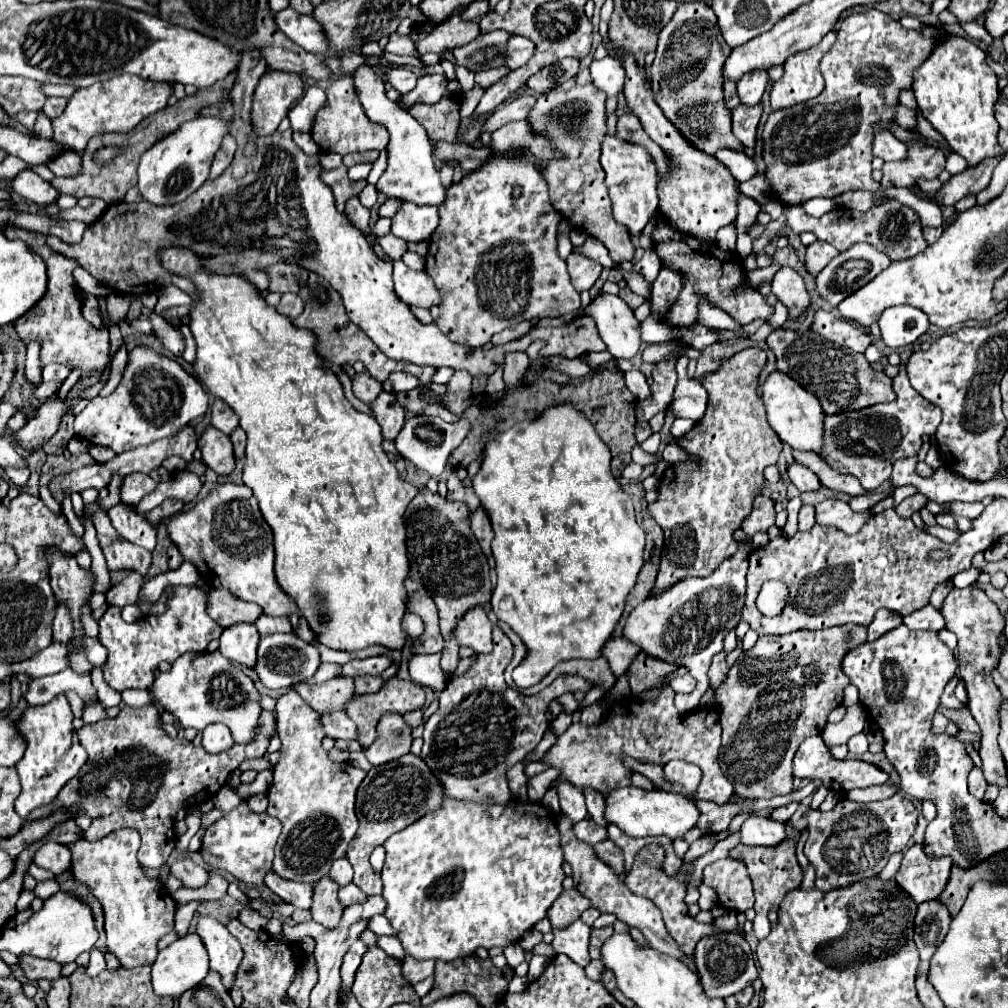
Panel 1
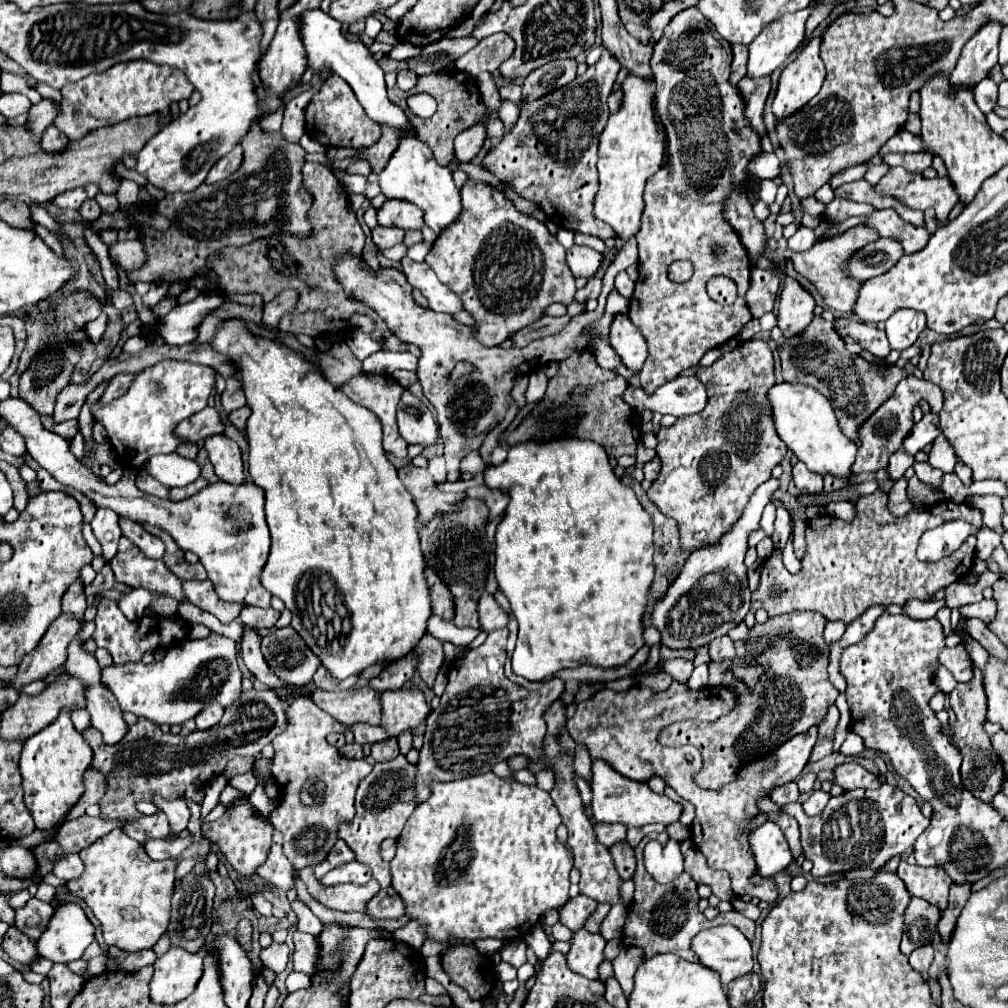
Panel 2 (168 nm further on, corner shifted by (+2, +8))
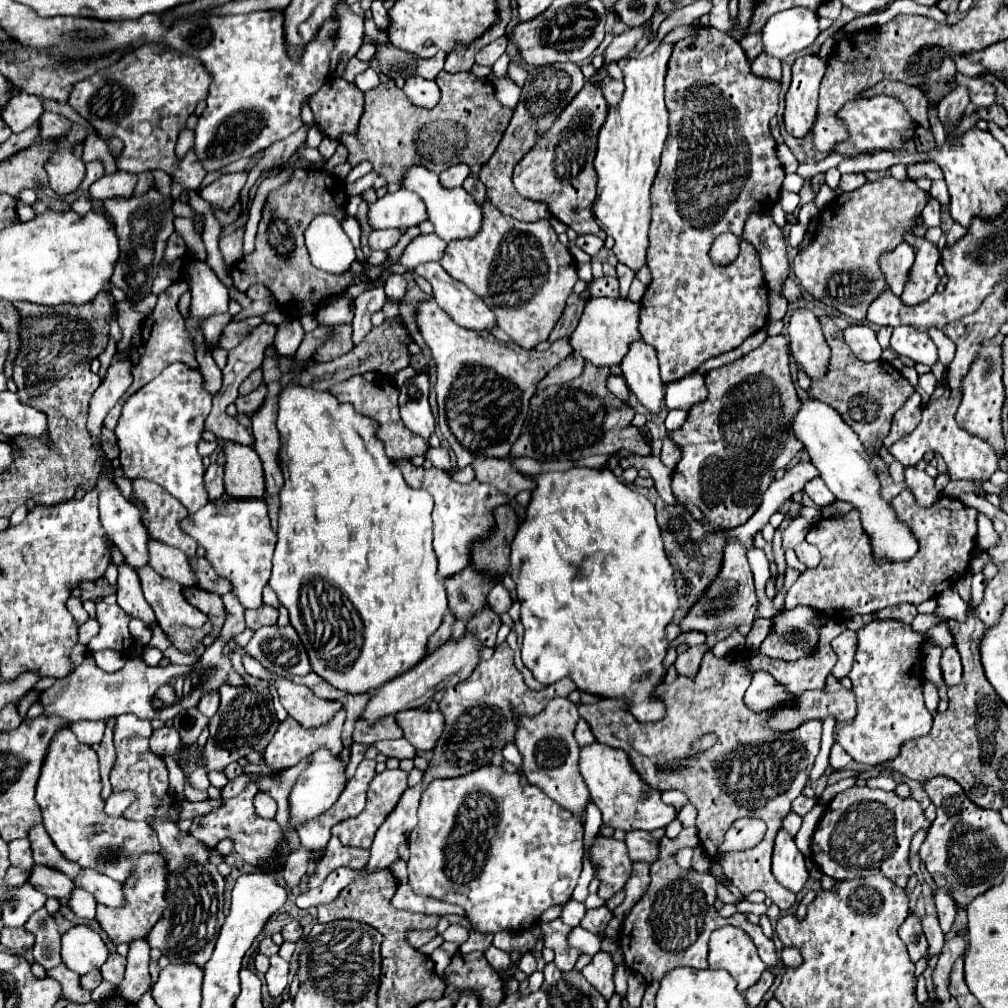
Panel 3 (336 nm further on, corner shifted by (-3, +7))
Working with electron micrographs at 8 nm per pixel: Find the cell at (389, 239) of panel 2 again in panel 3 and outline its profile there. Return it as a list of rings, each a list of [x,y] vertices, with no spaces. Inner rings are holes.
[[[381,229],[381,231],[371,231],[369,235],[369,245],[371,249],[381,249],[381,251],[387,251],[391,249],[401,237],[401,231],[399,229]]]

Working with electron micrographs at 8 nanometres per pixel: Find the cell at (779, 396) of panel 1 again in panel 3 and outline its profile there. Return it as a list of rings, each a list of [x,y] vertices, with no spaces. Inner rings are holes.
[[[807,399],[801,401],[801,407],[797,415],[793,417],[793,433],[797,441],[803,443],[807,449],[811,463],[817,467],[821,479],[829,487],[829,491],[841,499],[853,503],[855,509],[861,511],[861,521],[865,531],[873,539],[873,553],[879,559],[887,561],[907,561],[911,559],[919,545],[913,537],[913,533],[899,523],[895,517],[893,509],[889,507],[889,501],[879,497],[879,481],[875,467],[871,465],[871,457],[863,449],[859,437],[855,437],[855,431],[845,425],[845,421],[831,409],[831,405],[817,401],[817,399]]]

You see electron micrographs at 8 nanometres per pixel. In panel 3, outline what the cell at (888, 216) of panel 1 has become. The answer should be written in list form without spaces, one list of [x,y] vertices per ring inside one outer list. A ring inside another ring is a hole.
[[[913,231],[905,233],[905,243],[909,243],[915,249],[915,263],[909,271],[911,277],[905,285],[901,299],[907,305],[917,305],[931,297],[939,283],[939,277],[935,273],[935,267],[939,263],[939,247],[927,241],[925,237],[915,235]]]

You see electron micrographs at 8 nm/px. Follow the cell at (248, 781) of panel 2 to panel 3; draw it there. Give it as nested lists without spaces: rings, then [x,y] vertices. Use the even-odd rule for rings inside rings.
[[[259,791],[257,797],[255,797],[255,809],[257,809],[257,813],[261,817],[269,817],[271,819],[275,815],[275,811],[277,811],[277,803],[267,793]]]

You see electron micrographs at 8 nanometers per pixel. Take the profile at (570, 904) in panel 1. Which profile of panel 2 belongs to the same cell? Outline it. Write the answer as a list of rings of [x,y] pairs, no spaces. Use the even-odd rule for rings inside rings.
[[[578,896],[578,898],[570,898],[564,906],[562,906],[562,910],[560,910],[560,922],[564,924],[564,926],[568,926],[570,930],[580,930],[580,928],[584,928],[584,924],[586,924],[586,920],[590,918],[590,914],[596,910],[596,906],[598,906],[598,902],[594,902],[594,900],[590,900],[588,896]]]

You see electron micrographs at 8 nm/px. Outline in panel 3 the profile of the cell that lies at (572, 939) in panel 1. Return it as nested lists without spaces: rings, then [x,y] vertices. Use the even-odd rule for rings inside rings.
[[[599,951],[599,953],[593,955],[591,963],[581,969],[581,975],[583,975],[605,999],[609,999],[611,993],[615,991],[615,989],[613,989],[613,967],[615,967],[615,963],[613,963],[611,955],[605,953],[605,951]]]

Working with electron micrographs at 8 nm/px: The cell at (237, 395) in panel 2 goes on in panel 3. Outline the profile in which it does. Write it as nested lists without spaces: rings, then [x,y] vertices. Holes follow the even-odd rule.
[[[261,369],[253,371],[253,373],[241,383],[241,387],[239,387],[239,395],[241,395],[241,397],[249,395],[251,391],[255,391],[255,389],[261,385],[261,381],[263,381],[263,373],[261,373]]]

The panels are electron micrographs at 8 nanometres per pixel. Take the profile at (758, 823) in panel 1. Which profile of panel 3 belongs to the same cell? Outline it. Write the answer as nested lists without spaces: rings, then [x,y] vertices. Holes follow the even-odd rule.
[[[781,829],[775,837],[775,849],[773,849],[773,875],[775,879],[787,887],[789,891],[799,893],[809,877],[803,853],[797,849],[793,837]]]

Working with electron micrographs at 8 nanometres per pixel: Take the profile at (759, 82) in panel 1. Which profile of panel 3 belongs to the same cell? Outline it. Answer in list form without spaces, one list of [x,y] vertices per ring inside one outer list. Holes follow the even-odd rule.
[[[787,9],[767,19],[763,27],[763,53],[775,59],[785,59],[809,47],[819,35],[817,15],[809,9]]]

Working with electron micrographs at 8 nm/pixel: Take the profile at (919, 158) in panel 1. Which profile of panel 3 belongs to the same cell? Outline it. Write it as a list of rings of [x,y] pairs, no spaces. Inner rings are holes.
[[[847,173],[847,175],[841,175],[841,187],[839,187],[839,193],[843,191],[855,191],[859,189],[861,185],[865,185],[869,179],[865,177],[865,173]]]

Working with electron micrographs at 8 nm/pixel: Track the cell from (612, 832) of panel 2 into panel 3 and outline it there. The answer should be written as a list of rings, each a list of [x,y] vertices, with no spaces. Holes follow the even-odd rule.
[[[627,831],[625,845],[627,845],[627,853],[629,853],[631,861],[651,863],[657,857],[659,841],[655,841],[647,831]]]

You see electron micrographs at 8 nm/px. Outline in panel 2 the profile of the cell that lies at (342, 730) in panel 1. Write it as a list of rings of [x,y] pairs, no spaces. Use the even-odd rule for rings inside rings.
[[[354,724],[354,728],[350,728],[354,732],[354,738],[358,744],[376,744],[382,740],[388,740],[390,736],[386,734],[384,728],[380,726],[368,726],[368,724]]]

